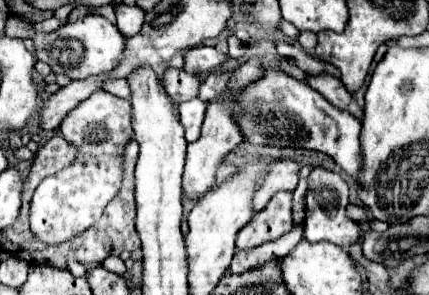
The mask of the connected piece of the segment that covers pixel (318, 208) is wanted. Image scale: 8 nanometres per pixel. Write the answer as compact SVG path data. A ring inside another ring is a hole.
M316 167L308 177L308 193L306 193L306 221L304 221L304 237L310 243L328 241L342 249L358 243L362 237L360 225L346 217L348 205L348 183L334 171Z

